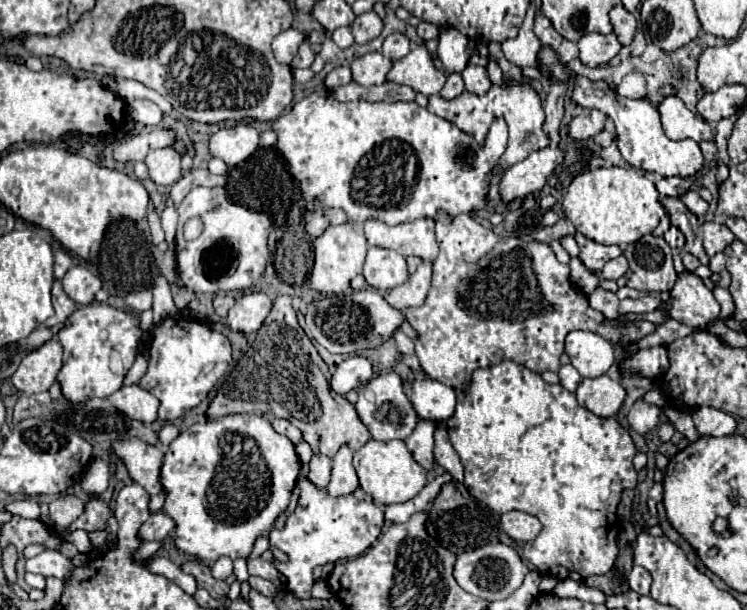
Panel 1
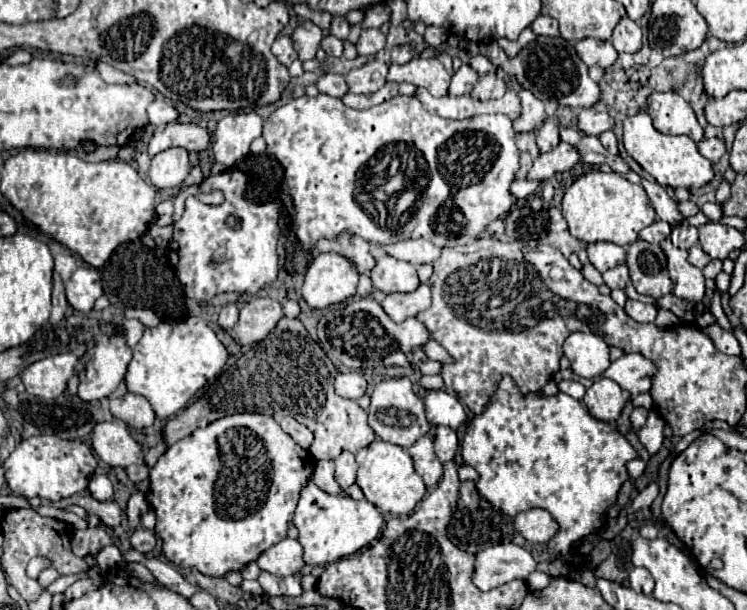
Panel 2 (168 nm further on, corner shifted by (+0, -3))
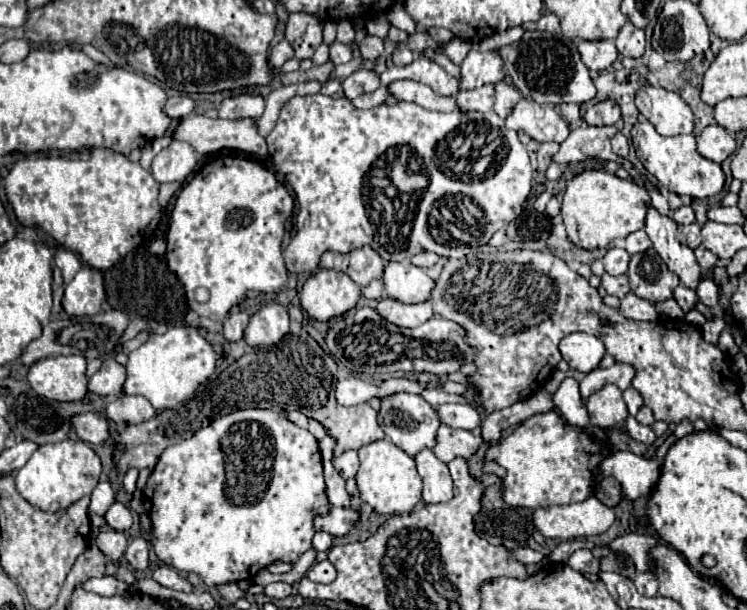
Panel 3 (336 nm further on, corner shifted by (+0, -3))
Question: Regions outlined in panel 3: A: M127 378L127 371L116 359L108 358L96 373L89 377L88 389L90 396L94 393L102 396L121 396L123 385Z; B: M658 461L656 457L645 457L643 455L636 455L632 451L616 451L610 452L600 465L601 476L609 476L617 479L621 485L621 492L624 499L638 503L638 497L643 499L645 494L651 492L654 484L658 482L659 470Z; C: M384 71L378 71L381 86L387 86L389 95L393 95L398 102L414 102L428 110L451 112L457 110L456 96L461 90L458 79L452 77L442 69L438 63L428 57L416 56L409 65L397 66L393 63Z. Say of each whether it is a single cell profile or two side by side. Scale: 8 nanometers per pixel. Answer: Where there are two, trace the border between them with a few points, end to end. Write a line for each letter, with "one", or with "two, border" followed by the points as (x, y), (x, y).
A: one
B: one
C: two, border (386, 85), (392, 80), (406, 78), (422, 82), (438, 94), (455, 96)

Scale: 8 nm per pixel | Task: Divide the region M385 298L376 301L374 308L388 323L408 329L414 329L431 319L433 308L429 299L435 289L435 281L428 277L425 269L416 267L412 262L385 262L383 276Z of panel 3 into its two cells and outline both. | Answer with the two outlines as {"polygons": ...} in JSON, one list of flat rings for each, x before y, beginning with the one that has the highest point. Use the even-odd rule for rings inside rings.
{"polygons":[[[408,261,385,262,385,269,381,280,383,280,385,296,405,304,425,303,425,301,430,299,436,285,435,281,428,277,425,269,416,267,412,262]],[[385,296,376,301,374,308,388,323,408,329,426,323,433,316,432,304,429,300,425,303,405,304]]]}

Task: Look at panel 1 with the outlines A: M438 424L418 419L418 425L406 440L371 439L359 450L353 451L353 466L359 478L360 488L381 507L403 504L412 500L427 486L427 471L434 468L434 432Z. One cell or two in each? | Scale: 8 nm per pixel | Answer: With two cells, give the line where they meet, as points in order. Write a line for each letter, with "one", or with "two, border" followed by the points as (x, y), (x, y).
A: two, border (402, 441), (412, 457), (426, 471)

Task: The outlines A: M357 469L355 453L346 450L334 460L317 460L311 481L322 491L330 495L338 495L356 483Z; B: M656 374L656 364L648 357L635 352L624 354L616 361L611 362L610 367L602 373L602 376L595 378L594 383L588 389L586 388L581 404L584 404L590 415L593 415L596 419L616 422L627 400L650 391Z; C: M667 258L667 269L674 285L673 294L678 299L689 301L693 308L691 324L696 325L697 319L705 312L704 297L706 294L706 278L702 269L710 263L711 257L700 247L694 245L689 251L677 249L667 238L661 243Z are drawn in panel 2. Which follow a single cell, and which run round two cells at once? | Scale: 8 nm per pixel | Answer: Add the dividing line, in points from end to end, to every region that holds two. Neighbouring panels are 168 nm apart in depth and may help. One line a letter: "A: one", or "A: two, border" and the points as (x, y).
A: two, border (333, 460), (334, 478), (344, 490)
B: two, border (602, 376), (611, 378), (630, 397)
C: two, border (688, 251), (687, 260), (701, 270)

